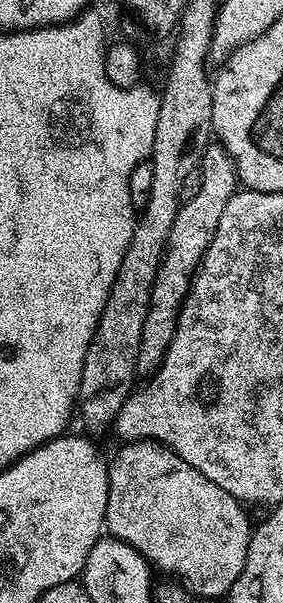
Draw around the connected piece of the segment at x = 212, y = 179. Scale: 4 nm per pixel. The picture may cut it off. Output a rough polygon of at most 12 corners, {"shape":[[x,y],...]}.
{"shape":[[217,143],[179,204],[150,289],[137,372],[152,375],[240,185]]}

